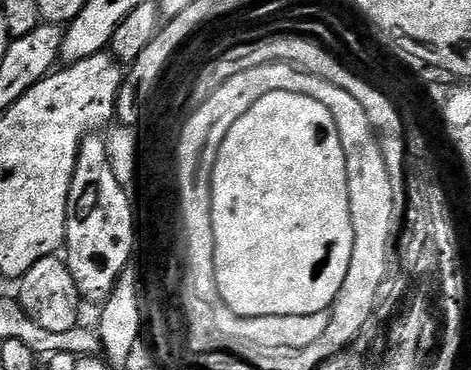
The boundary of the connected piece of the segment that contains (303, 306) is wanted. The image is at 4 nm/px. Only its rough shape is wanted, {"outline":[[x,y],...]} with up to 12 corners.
{"outline":[[262,96],[212,173],[238,317],[335,302],[354,252],[334,116]]}

